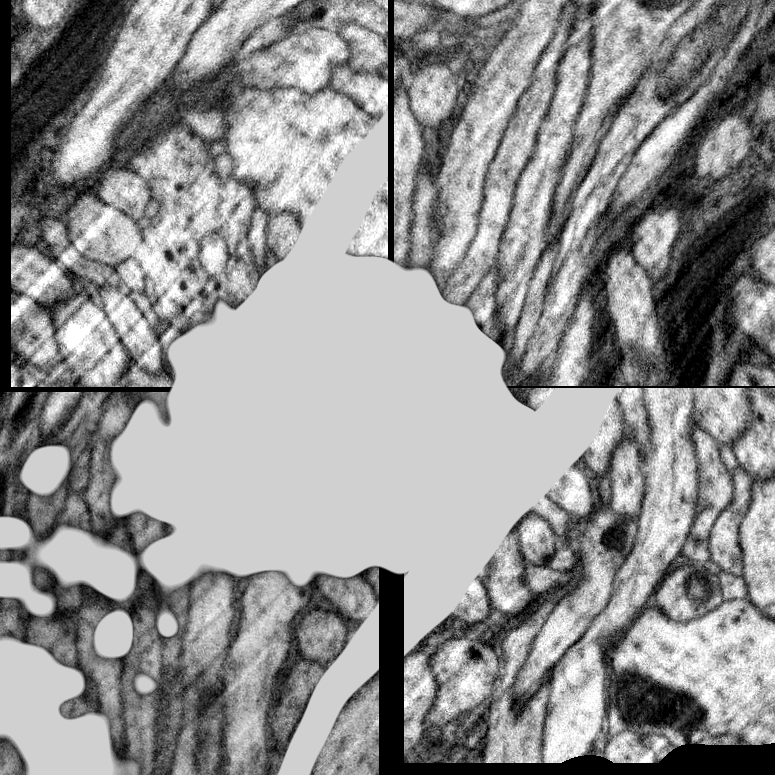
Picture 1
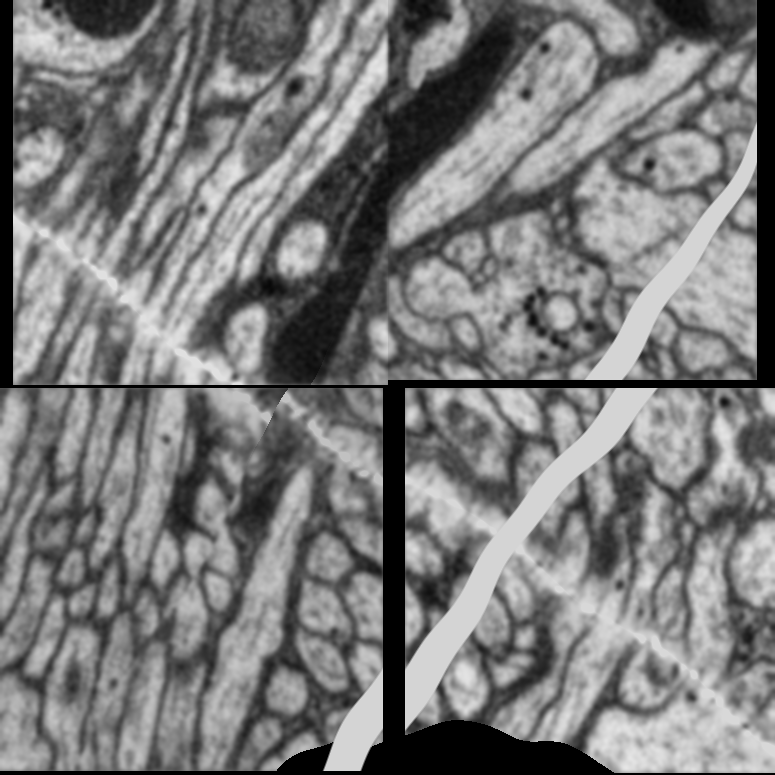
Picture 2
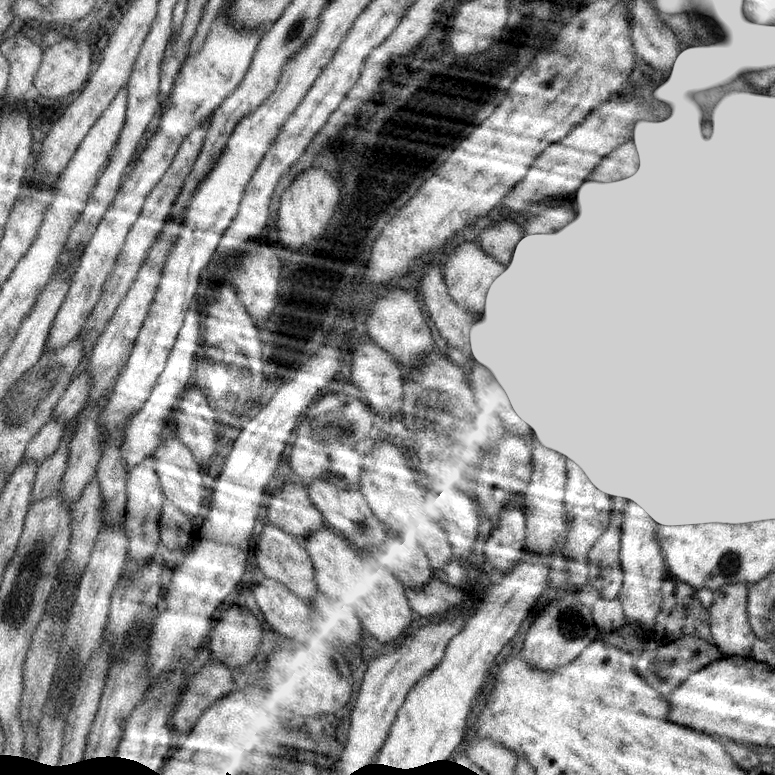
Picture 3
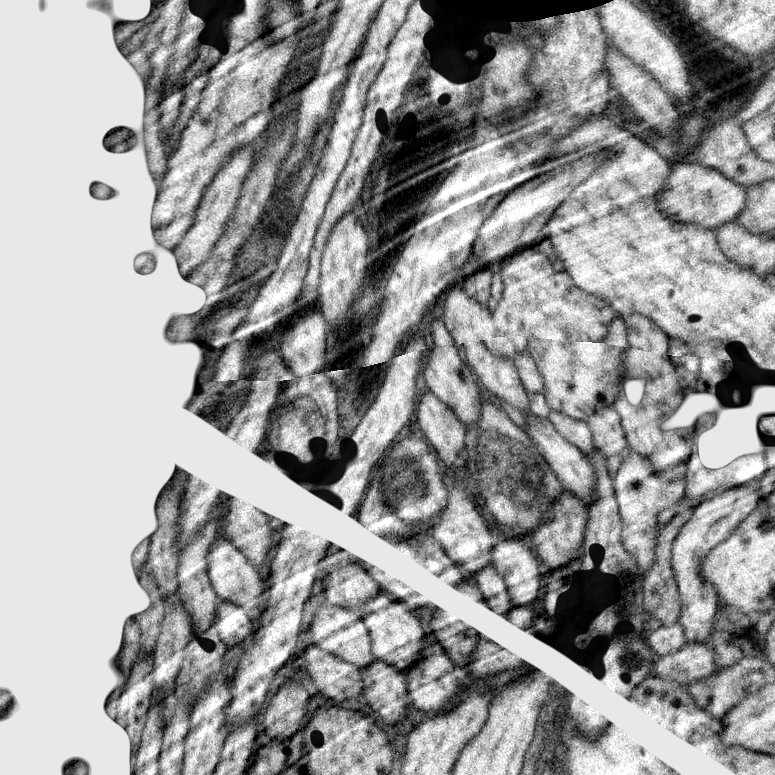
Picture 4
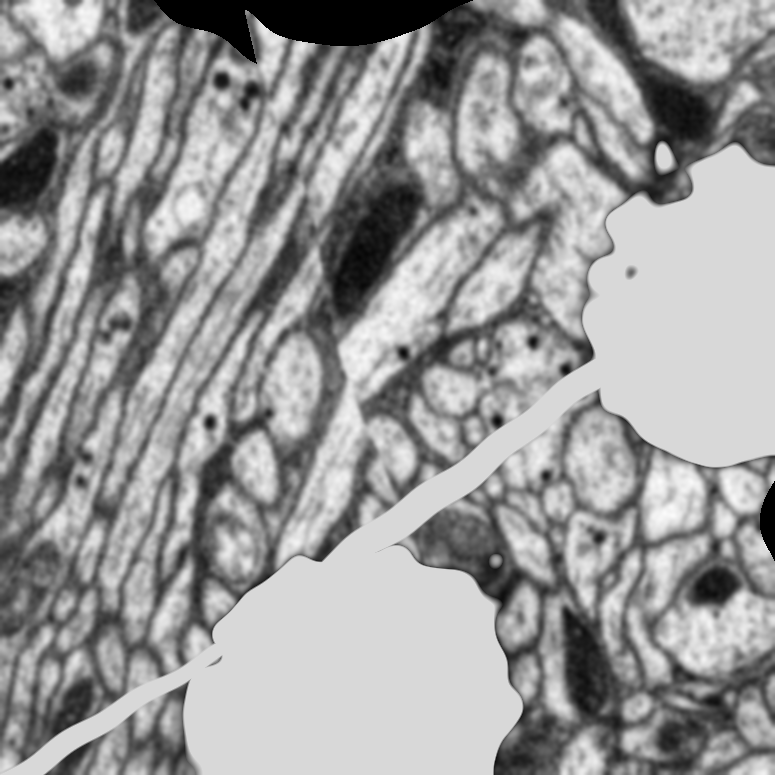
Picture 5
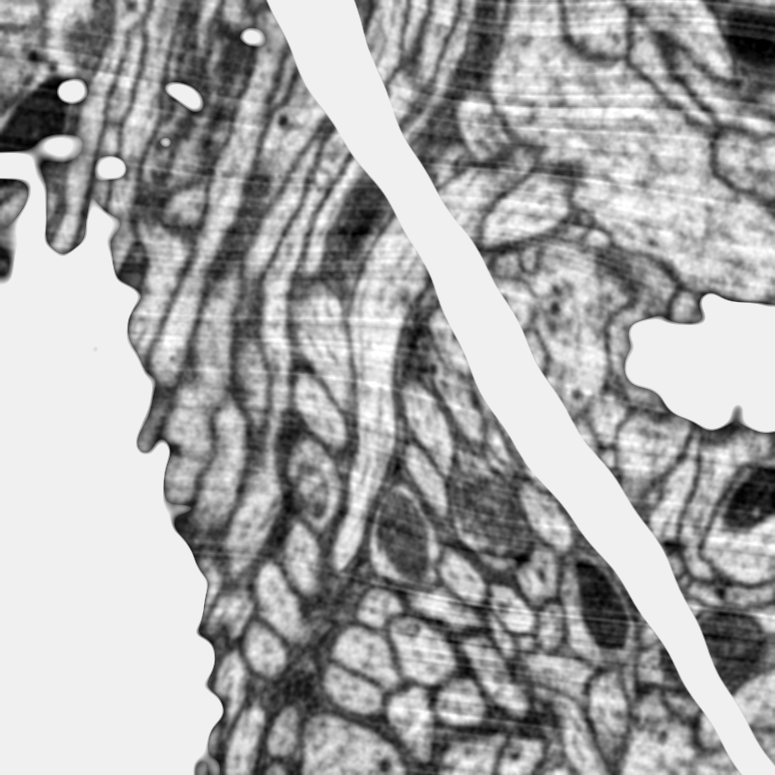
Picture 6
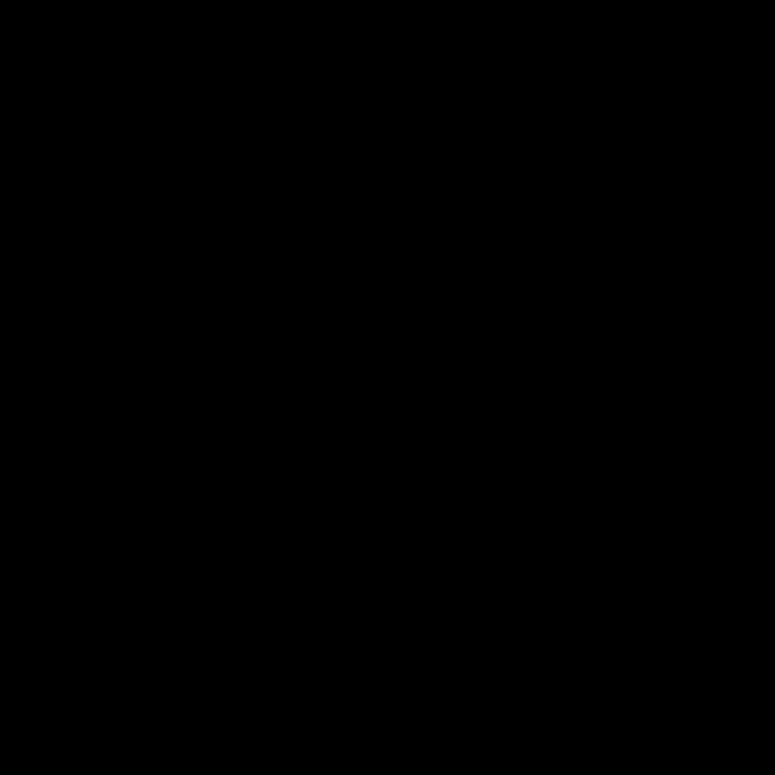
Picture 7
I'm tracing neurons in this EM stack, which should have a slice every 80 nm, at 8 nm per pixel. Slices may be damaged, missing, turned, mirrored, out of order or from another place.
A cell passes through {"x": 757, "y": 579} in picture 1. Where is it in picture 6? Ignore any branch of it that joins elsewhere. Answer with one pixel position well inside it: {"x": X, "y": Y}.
{"x": 749, "y": 440}

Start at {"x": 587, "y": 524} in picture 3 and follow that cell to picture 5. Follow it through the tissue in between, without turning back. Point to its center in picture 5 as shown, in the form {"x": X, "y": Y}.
{"x": 592, "y": 544}

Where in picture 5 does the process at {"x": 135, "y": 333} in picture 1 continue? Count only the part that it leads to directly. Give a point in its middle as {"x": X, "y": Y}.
{"x": 532, "y": 553}

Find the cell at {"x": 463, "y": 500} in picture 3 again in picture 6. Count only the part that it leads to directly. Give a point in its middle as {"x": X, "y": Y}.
{"x": 509, "y": 607}

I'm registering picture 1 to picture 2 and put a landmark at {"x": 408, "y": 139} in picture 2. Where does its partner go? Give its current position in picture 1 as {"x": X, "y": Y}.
{"x": 33, "y": 109}

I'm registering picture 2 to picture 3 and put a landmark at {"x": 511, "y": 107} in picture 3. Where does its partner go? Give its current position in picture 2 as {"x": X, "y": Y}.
{"x": 479, "y": 126}

